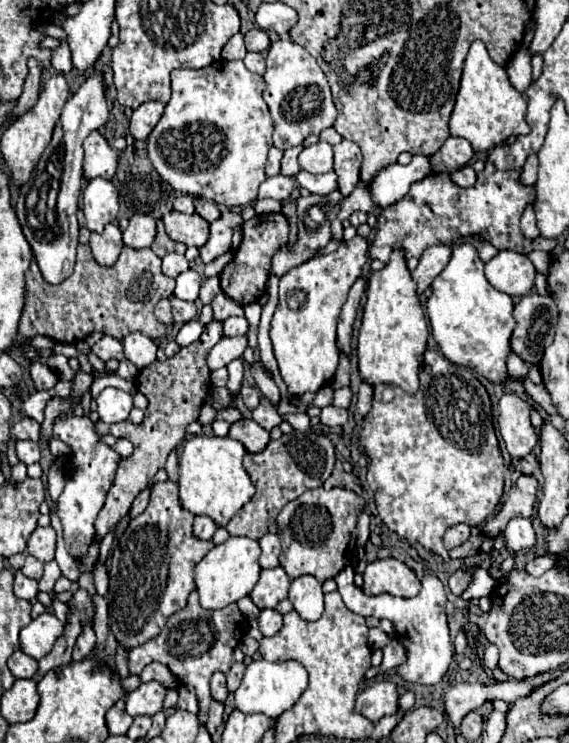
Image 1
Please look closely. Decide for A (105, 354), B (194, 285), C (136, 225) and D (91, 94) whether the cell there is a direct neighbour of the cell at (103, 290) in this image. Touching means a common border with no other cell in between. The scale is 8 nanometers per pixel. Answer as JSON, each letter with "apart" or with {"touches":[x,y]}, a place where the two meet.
{"A":{"touches":[111,335]},"B":{"touches":[174,286]},"C":{"touches":[135,248]},"D":{"touches":[65,278]}}

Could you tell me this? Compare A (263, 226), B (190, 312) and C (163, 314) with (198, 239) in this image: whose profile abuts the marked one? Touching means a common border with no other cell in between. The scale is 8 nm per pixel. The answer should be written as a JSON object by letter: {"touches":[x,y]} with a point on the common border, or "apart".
{"A":"apart","B":"apart","C":"apart"}

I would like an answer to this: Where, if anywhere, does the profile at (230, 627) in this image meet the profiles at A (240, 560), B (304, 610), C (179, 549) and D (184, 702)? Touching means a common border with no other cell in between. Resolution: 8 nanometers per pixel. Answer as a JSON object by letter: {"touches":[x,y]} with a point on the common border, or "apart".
{"A":{"touches":[210,609]},"B":"apart","C":{"touches":[164,625]},"D":{"touches":[193,693]}}

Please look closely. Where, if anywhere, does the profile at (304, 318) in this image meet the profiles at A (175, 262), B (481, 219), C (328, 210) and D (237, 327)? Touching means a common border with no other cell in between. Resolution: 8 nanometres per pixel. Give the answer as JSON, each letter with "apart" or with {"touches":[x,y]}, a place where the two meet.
{"A":"apart","B":{"touches":[368,250]},"C":{"touches":[298,265]},"D":"apart"}

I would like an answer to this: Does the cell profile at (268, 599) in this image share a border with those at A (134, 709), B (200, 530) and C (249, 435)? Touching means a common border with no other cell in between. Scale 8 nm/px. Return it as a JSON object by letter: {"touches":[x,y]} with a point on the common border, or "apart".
{"A":"apart","B":"apart","C":"apart"}

